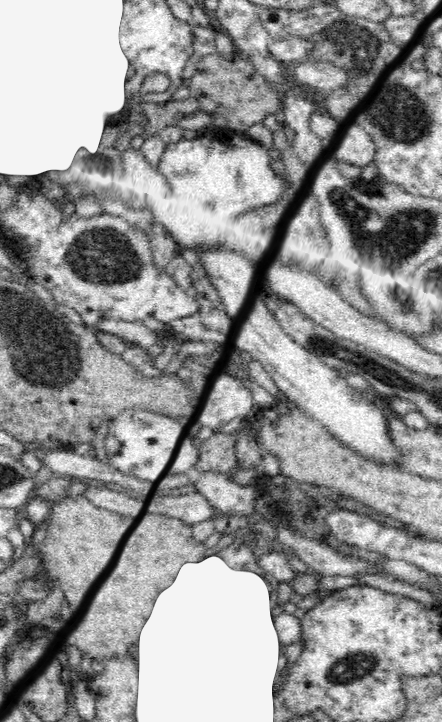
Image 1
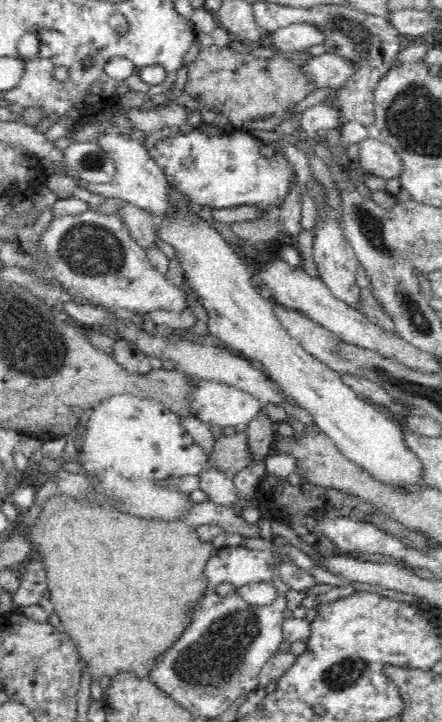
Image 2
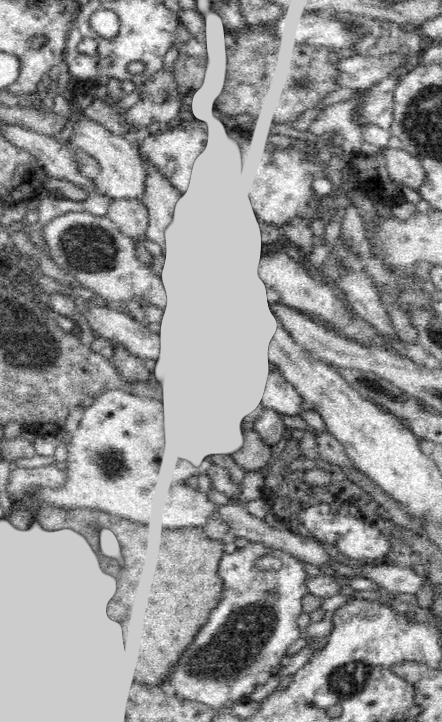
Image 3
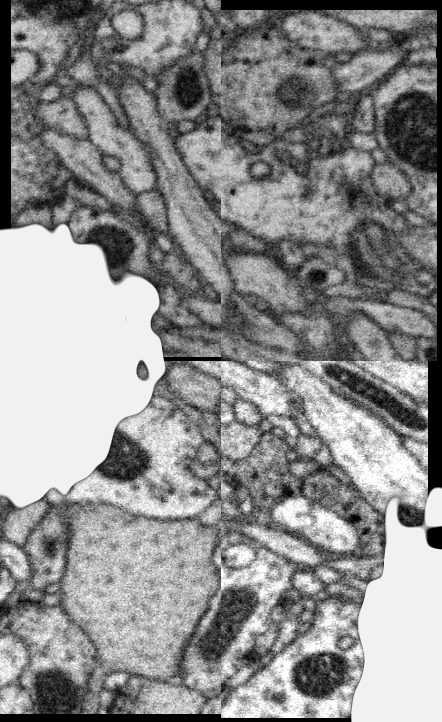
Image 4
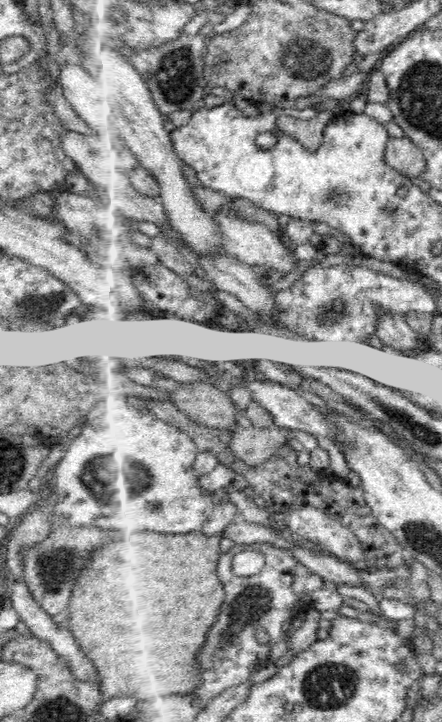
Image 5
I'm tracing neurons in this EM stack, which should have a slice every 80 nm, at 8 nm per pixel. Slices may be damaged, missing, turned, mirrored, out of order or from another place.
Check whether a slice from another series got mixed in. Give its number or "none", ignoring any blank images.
none

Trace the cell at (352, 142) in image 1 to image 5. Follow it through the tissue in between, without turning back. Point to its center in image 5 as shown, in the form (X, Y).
(403, 156)

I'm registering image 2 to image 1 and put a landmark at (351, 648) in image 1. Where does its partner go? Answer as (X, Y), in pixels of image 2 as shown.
(351, 650)

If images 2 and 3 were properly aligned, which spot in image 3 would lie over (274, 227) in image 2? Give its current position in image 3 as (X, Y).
(280, 229)

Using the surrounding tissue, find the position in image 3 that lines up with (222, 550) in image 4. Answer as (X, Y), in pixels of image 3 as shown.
(246, 556)

